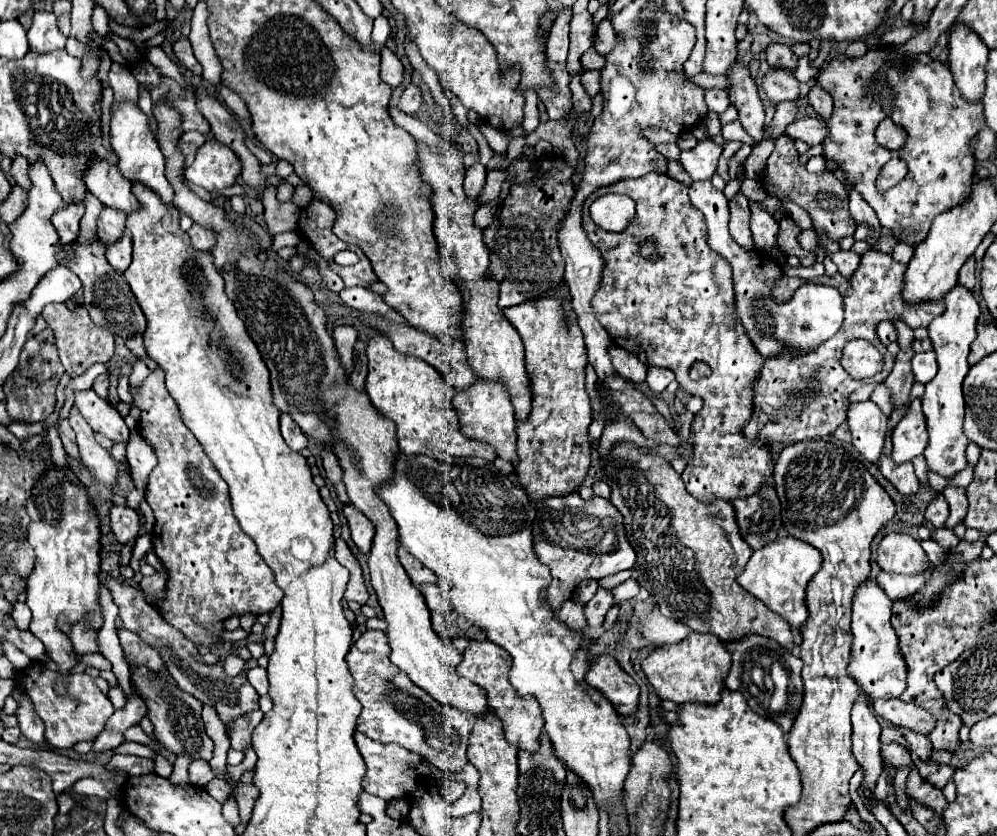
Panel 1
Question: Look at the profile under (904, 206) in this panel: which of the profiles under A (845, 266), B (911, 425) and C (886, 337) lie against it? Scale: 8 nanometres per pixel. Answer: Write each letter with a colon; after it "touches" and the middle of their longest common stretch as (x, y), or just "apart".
A: apart
B: apart
C: apart

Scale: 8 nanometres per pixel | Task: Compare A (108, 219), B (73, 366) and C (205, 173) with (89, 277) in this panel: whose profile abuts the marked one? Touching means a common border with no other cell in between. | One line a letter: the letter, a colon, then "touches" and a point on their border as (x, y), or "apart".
A: touches (101, 245)
B: touches (95, 322)
C: apart

